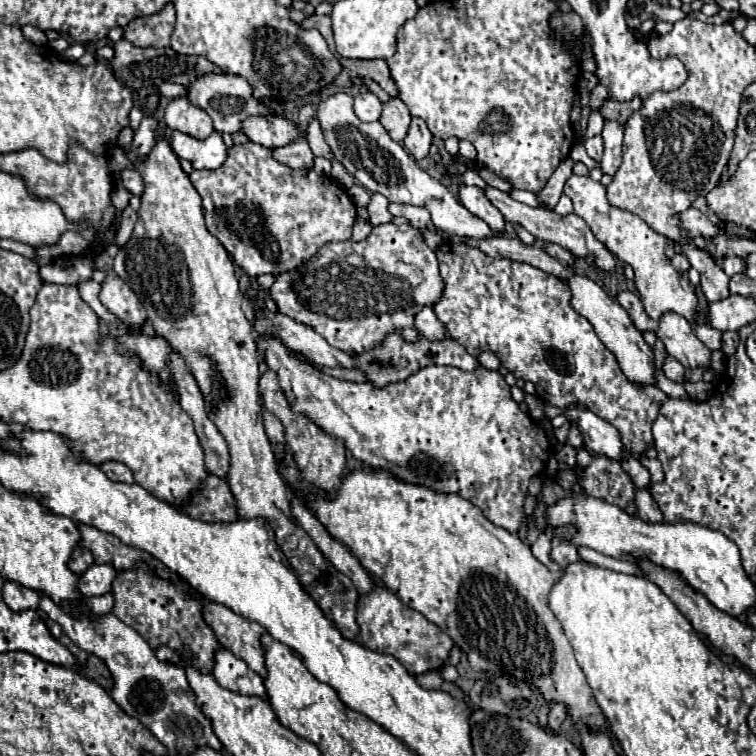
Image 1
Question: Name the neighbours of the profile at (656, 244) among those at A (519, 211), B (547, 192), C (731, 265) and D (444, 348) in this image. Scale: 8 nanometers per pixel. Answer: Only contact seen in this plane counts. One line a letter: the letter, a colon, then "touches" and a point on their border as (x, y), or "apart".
A: touches (595, 236)
B: touches (564, 183)
C: apart
D: apart

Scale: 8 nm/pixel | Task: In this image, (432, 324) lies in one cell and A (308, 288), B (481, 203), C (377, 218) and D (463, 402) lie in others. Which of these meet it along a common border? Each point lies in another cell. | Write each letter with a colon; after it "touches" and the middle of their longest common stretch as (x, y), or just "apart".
A: touches (415, 314)
B: apart
C: apart
D: apart

